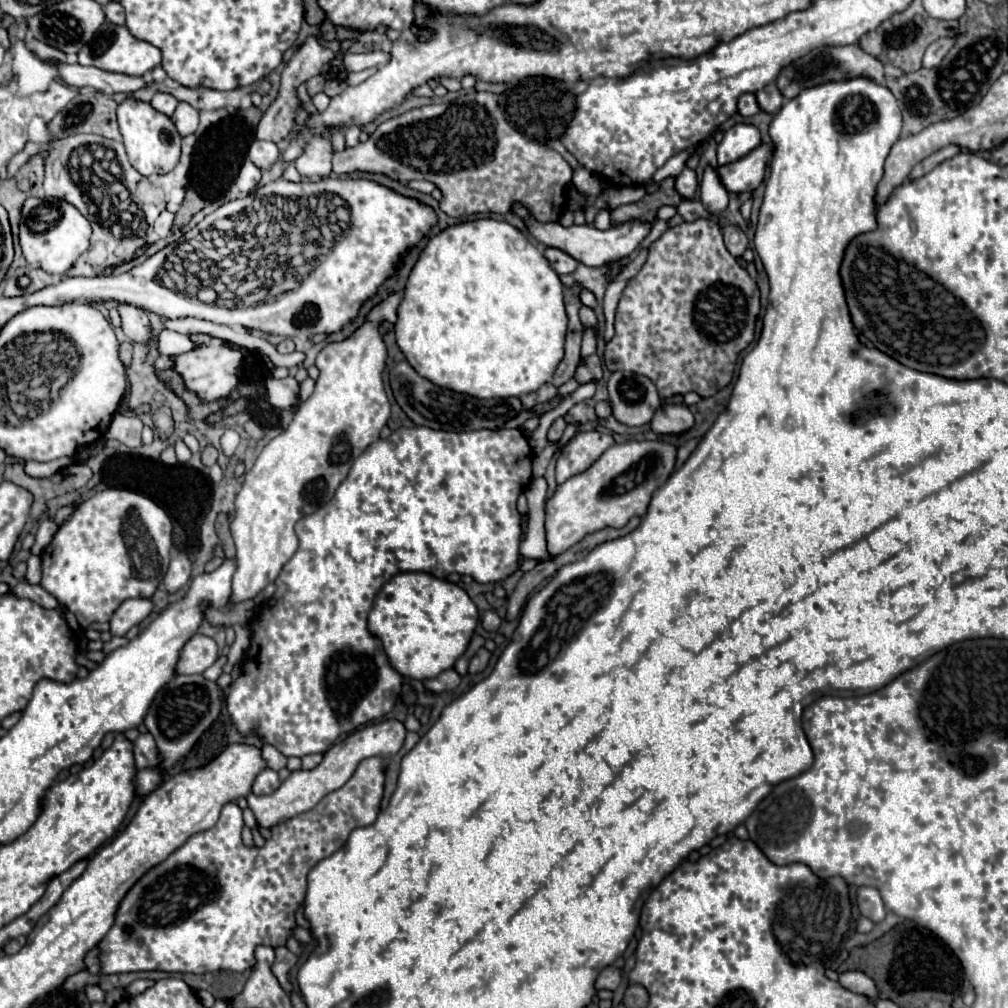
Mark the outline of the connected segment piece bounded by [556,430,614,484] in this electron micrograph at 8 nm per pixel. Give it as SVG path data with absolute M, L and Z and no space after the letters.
M598 430L578 432L562 448L562 460L556 462L556 482L562 484L568 478L588 470L602 456L602 452L612 444L614 438L610 434L602 434Z

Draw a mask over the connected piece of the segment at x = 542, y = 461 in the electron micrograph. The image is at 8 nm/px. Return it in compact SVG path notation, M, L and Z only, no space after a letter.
M548 442L547 447L539 453L536 454L533 458L533 465L532 465L532 477L544 476L547 464L550 463L553 455L557 451L558 443L556 442Z

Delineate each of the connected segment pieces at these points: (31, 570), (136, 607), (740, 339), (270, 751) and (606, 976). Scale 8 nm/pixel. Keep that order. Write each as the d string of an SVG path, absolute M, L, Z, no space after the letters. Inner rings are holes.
M30 556L30 558L28 558L26 580L28 580L30 584L38 584L38 582L40 582L40 556Z
M134 598L122 602L110 618L112 636L124 636L132 626L140 624L152 610L152 602L144 598Z
M698 218L696 222L682 222L682 224L666 230L656 242L650 244L648 258L646 258L644 266L640 268L640 272L634 278L628 280L628 284L626 284L622 296L620 296L618 308L616 308L616 322L614 322L616 334L614 334L612 342L606 344L604 360L606 360L608 370L612 370L612 372L624 370L624 372L640 374L640 376L650 376L650 380L654 380L654 386L658 388L658 394L662 398L668 398L668 396L674 396L674 394L686 394L686 392L698 392L700 396L710 396L718 388L724 388L730 382L730 378L724 382L722 376L732 376L734 374L738 354L754 338L754 328L756 328L758 312L760 312L760 292L758 292L758 286L748 276L748 272L736 262L736 258L726 250L724 242L722 242L722 228L718 226L718 222L716 220L704 220L704 218Z
M262 744L260 750L262 750L262 758L264 758L264 762L266 762L268 768L274 768L274 770L278 772L280 768L286 766L286 756L280 754L274 746L270 746L270 744Z
M606 966L606 968L600 972L598 980L596 980L596 988L598 988L598 990L602 990L602 988L616 990L616 988L620 986L620 980L622 980L620 970L618 970L616 966Z

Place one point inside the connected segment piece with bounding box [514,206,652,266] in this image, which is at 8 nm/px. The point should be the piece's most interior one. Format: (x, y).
(593, 247)

